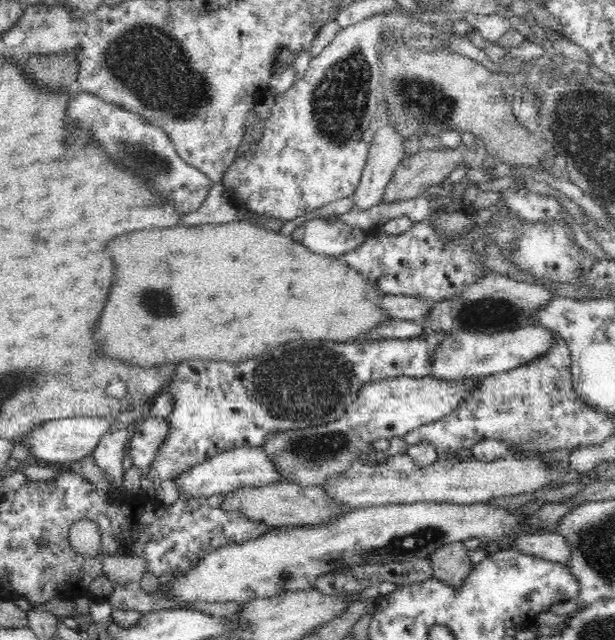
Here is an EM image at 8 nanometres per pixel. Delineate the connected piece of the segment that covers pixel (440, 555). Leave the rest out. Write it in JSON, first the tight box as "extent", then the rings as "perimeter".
{"extent":[428,541,474,587],"perimeter":[[[464,541],[448,542],[428,556],[434,577],[458,587],[474,565],[468,557]]]}

